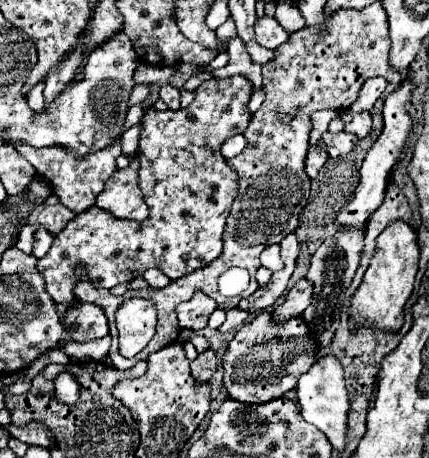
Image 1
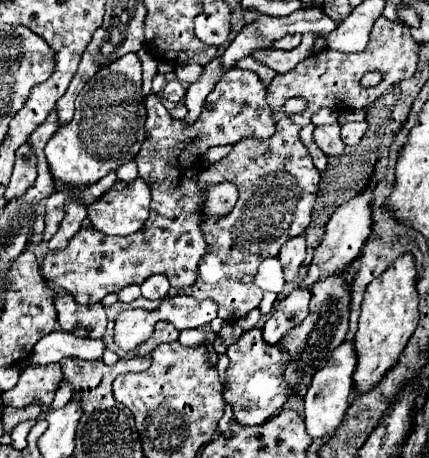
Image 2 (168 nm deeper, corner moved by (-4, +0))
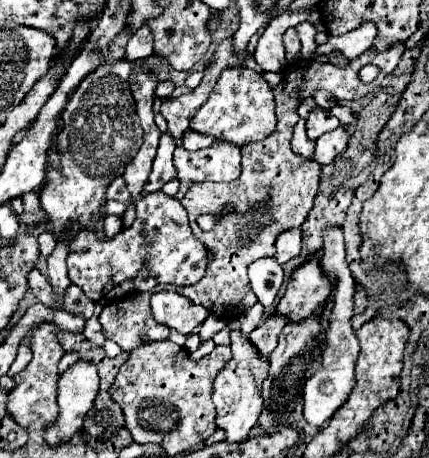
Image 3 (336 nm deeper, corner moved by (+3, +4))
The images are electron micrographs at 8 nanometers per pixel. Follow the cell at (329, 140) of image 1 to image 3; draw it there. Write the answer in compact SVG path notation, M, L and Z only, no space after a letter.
M315 106L307 116L307 134L311 140L317 140L325 132L331 132L339 126L341 126L341 122L329 110L323 110L319 106Z

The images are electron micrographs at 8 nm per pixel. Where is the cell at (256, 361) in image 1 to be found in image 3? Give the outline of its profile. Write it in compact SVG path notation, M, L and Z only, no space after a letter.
M239 320L229 322L233 332L231 332L231 350L233 358L229 360L227 368L221 370L221 376L215 380L215 390L213 390L213 402L217 408L217 428L225 430L225 442L245 442L249 438L251 428L257 424L257 416L261 414L263 400L261 400L261 384L267 376L269 362L261 360L253 344L249 344L247 336L241 334L239 330Z

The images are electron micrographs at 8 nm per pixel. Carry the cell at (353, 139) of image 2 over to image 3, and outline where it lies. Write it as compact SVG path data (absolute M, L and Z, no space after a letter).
M339 126L337 130L333 132L327 132L325 136L321 136L317 140L317 148L315 148L315 154L313 154L313 160L321 166L325 164L331 164L345 148L347 148L347 132L343 130L343 126Z

